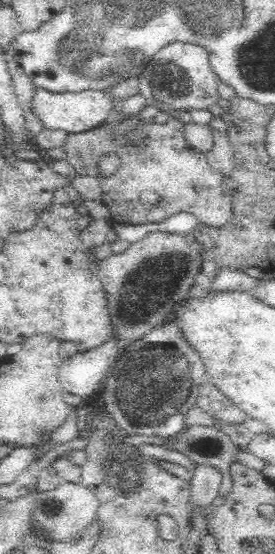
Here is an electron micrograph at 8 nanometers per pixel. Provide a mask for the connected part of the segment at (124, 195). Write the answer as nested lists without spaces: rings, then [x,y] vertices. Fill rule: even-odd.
[[[170,117],[164,124],[148,124],[141,130],[124,126],[122,134],[110,130],[112,125],[104,129],[94,129],[88,133],[69,134],[63,149],[67,153],[67,160],[75,168],[76,174],[96,175],[96,160],[104,152],[117,152],[121,158],[121,167],[114,176],[100,179],[102,189],[101,203],[111,211],[112,218],[117,223],[128,224],[158,224],[177,212],[191,212],[198,217],[200,223],[208,226],[222,226],[233,216],[233,196],[225,183],[224,177],[210,165],[207,156],[190,146],[185,137],[185,124],[178,118]],[[144,190],[156,190],[160,195],[160,202],[155,207],[145,206],[139,202],[140,194]]]

